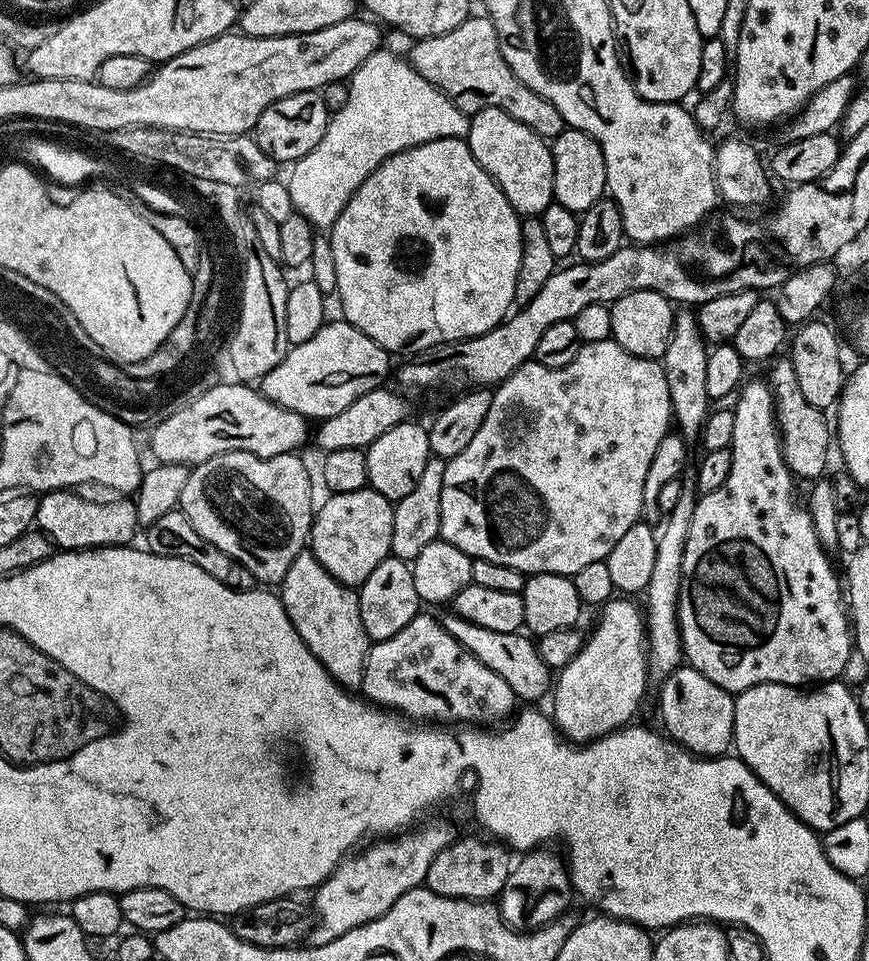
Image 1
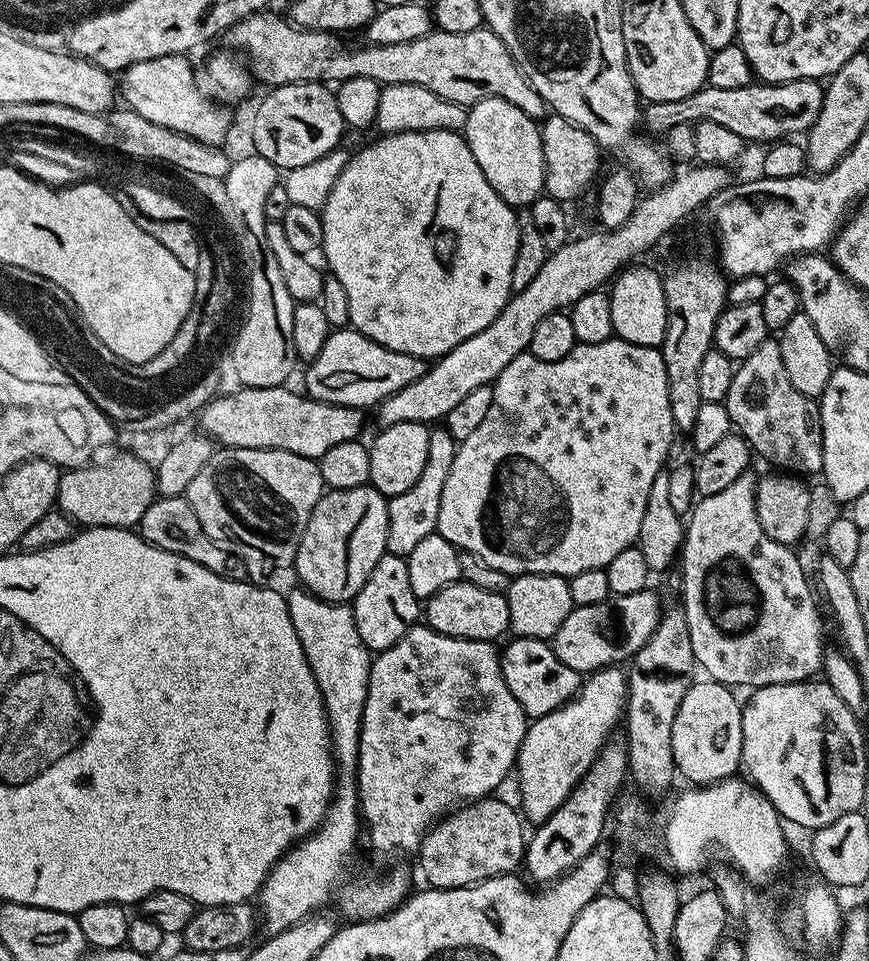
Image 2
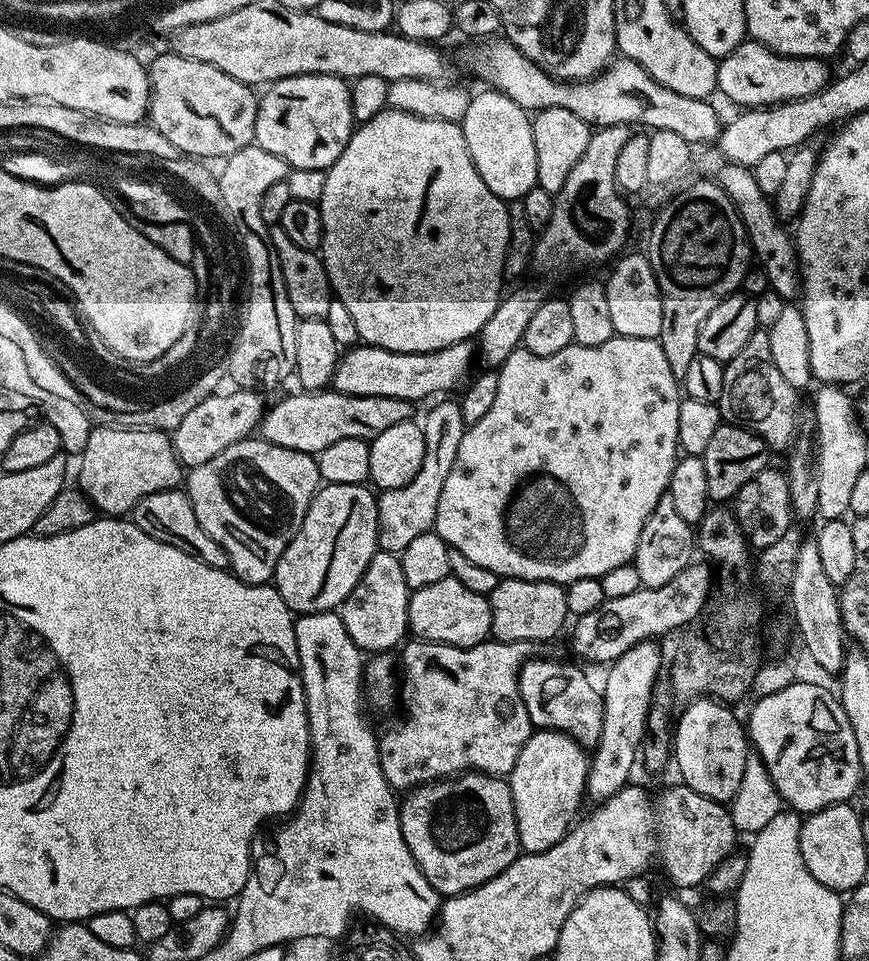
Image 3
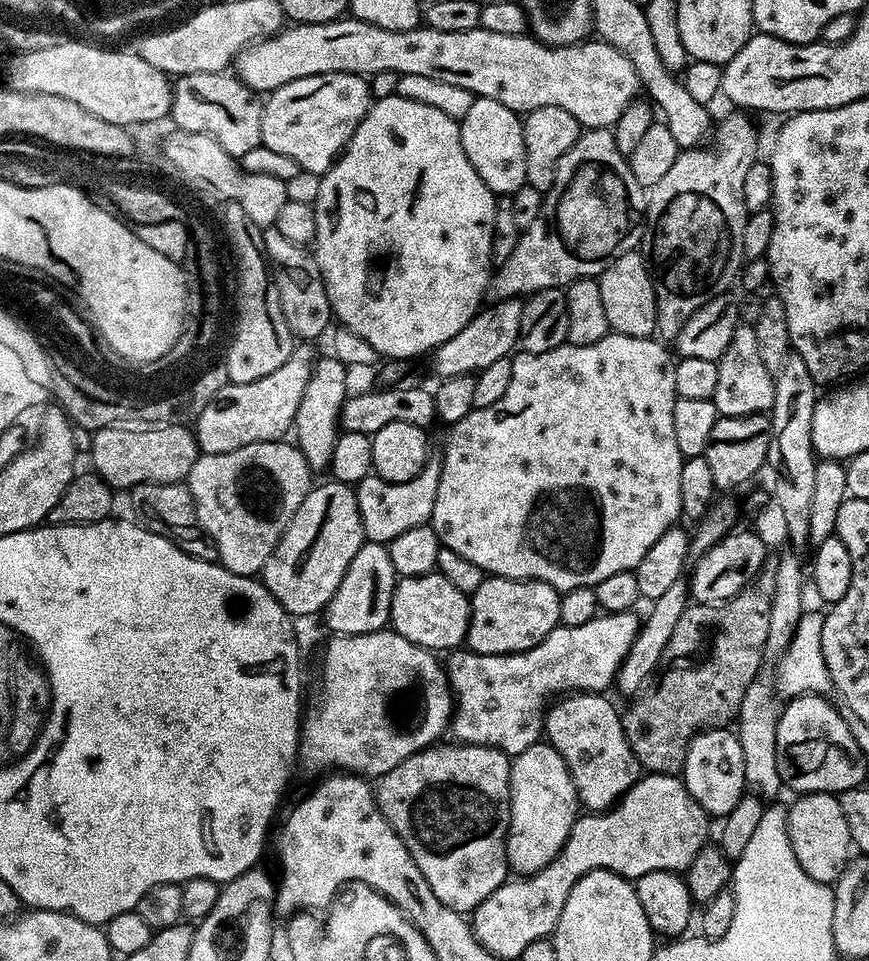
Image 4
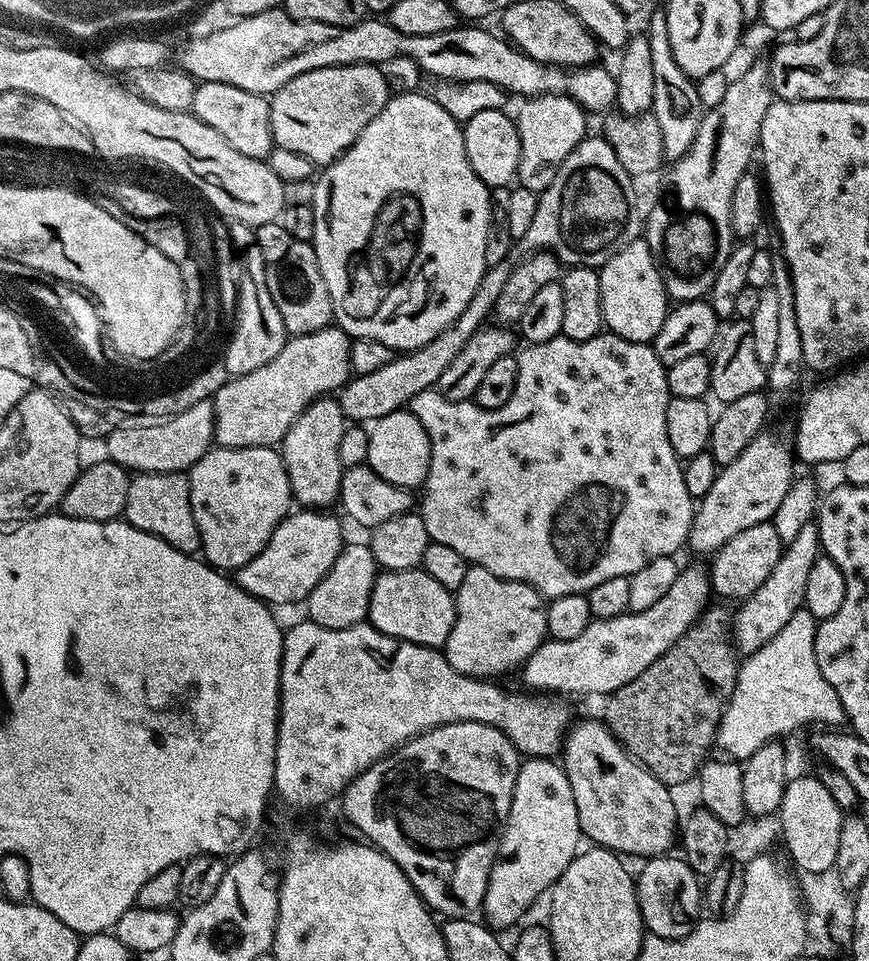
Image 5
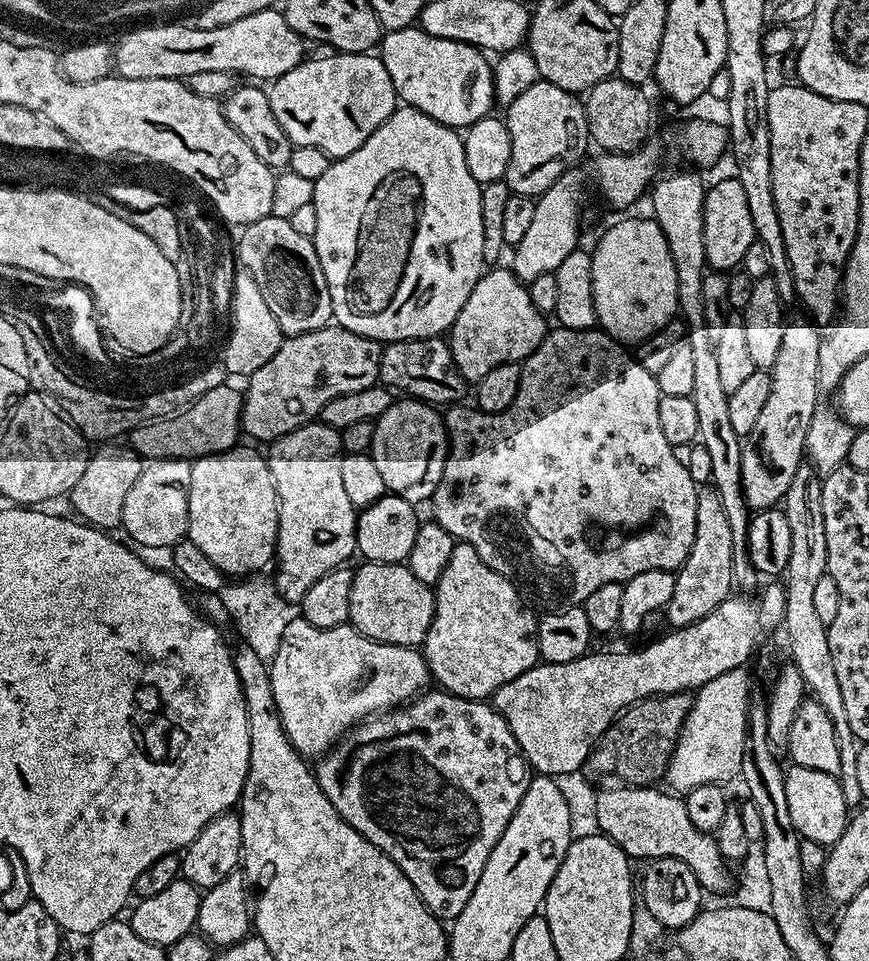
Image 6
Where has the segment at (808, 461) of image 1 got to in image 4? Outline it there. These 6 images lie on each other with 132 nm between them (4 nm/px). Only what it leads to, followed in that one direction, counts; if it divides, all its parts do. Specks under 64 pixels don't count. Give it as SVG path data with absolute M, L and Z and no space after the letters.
M741 323L730 338L730 346L718 361L718 383L712 401L720 416L758 416L771 413L774 402L774 373L766 370L758 355L758 334L751 324Z

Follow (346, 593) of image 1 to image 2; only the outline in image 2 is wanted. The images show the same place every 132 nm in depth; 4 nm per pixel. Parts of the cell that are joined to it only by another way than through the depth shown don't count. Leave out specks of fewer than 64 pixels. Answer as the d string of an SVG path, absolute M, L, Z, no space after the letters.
M296 587L286 597L290 610L290 622L294 622L294 630L298 634L298 642L302 642L302 650L306 654L306 662L314 674L314 682L318 682L318 690L324 699L324 709L328 715L328 725L332 728L332 755L336 758L336 782L332 793L332 803L328 805L328 813L324 821L316 827L316 831L297 840L285 852L283 858L270 870L264 885L258 893L258 916L262 928L268 936L277 936L282 930L294 926L307 916L319 913L340 892L340 912L352 922L376 920L386 916L404 903L410 895L408 889L408 872L404 868L392 868L385 876L352 876L351 864L356 860L356 843L362 840L362 817L360 814L360 793L356 788L356 767L359 765L360 731L362 716L366 710L366 690L370 678L370 666L373 653L362 642L358 635L358 626L354 622L354 614L348 604L331 604L319 600L317 596Z

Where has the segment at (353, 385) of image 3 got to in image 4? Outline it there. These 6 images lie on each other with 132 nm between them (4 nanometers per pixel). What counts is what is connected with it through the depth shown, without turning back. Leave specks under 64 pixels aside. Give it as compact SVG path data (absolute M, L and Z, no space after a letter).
M520 298L498 300L481 307L480 311L473 315L472 321L462 326L458 334L454 334L454 338L439 344L431 353L432 368L437 372L437 377L449 380L455 376L472 376L486 366L498 362L498 358L511 357L520 343L523 309L524 300Z

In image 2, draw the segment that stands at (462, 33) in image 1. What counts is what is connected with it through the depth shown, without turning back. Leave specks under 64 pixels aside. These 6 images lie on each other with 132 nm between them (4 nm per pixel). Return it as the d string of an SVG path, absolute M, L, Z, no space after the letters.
M265 10L255 12L253 16L247 16L245 20L238 22L233 28L229 28L226 39L229 44L227 47L246 61L251 75L259 83L261 80L262 83L268 84L267 86L305 82L339 82L365 76L374 78L374 82L378 82L381 86L389 84L422 86L426 90L438 94L438 98L446 98L450 102L465 106L477 104L478 101L486 98L502 98L506 102L510 102L510 106L518 106L518 110L522 110L533 118L543 117L546 112L545 102L538 94L538 90L534 90L532 83L524 77L522 70L514 62L510 50L506 50L502 38L498 38L498 34L494 34L487 26L482 26L478 30L470 30L466 34L450 34L434 30L430 34L426 34L426 38L414 38L414 42L398 42L394 46L365 43L364 48L347 48L340 41L343 39L337 33L306 30L292 23L291 19L284 17L283 20L282 17L275 16L272 10Z

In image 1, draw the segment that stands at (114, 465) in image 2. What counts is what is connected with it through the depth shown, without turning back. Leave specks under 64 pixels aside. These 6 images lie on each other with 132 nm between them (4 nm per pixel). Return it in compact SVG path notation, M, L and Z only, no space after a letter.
M75 491L46 492L37 499L35 527L50 537L60 550L119 548L133 543L138 531L136 506L131 499L116 498L109 504L91 504Z

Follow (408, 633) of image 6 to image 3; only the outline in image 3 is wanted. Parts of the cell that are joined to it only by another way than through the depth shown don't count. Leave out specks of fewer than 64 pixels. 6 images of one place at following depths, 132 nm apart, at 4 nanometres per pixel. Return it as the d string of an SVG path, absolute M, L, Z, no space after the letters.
M452 575L431 586L415 589L408 598L408 627L418 640L432 640L435 644L449 644L469 648L483 644L492 636L492 615L488 597L474 594Z

